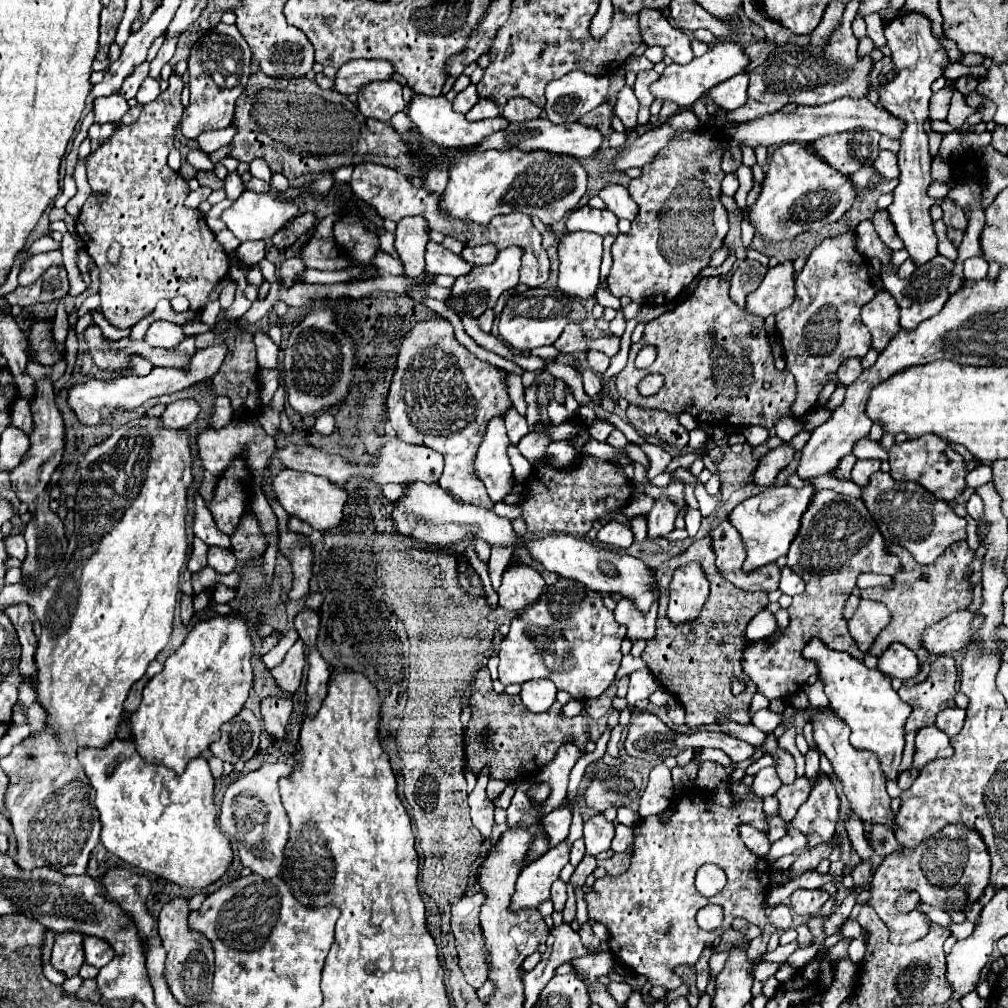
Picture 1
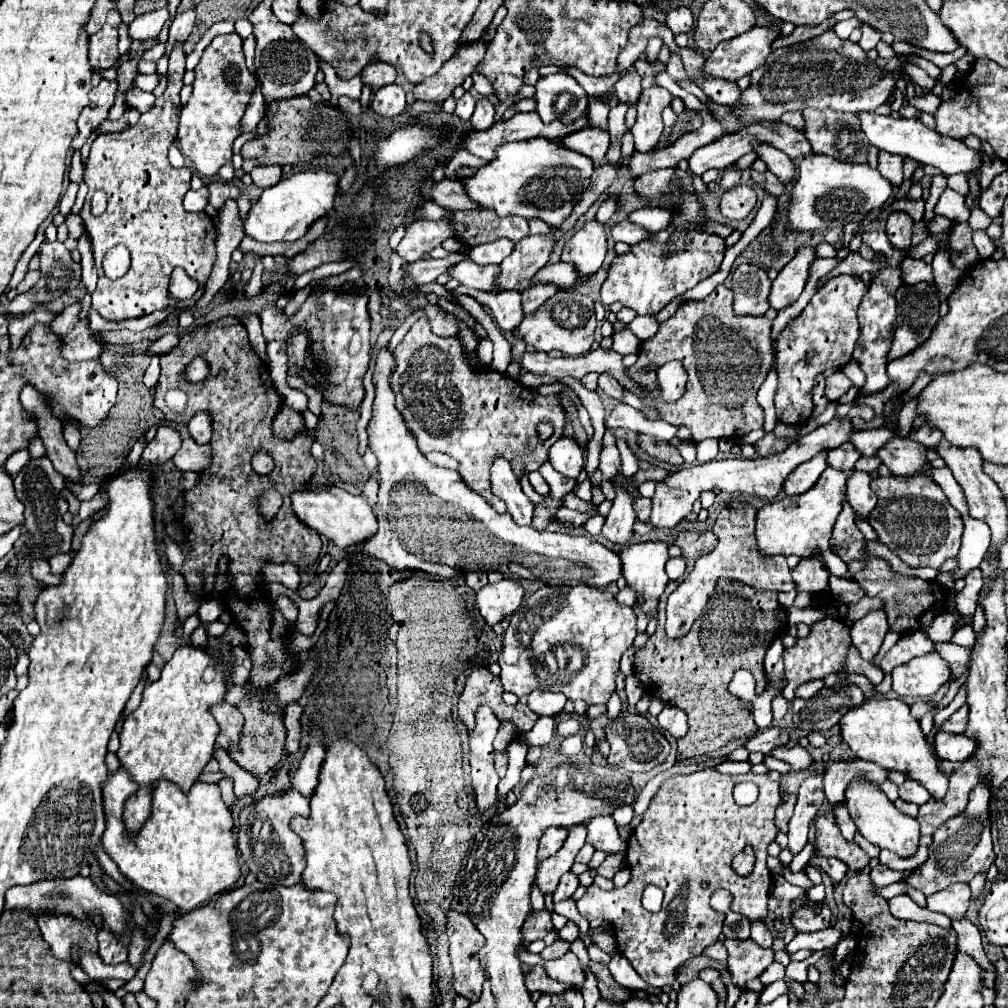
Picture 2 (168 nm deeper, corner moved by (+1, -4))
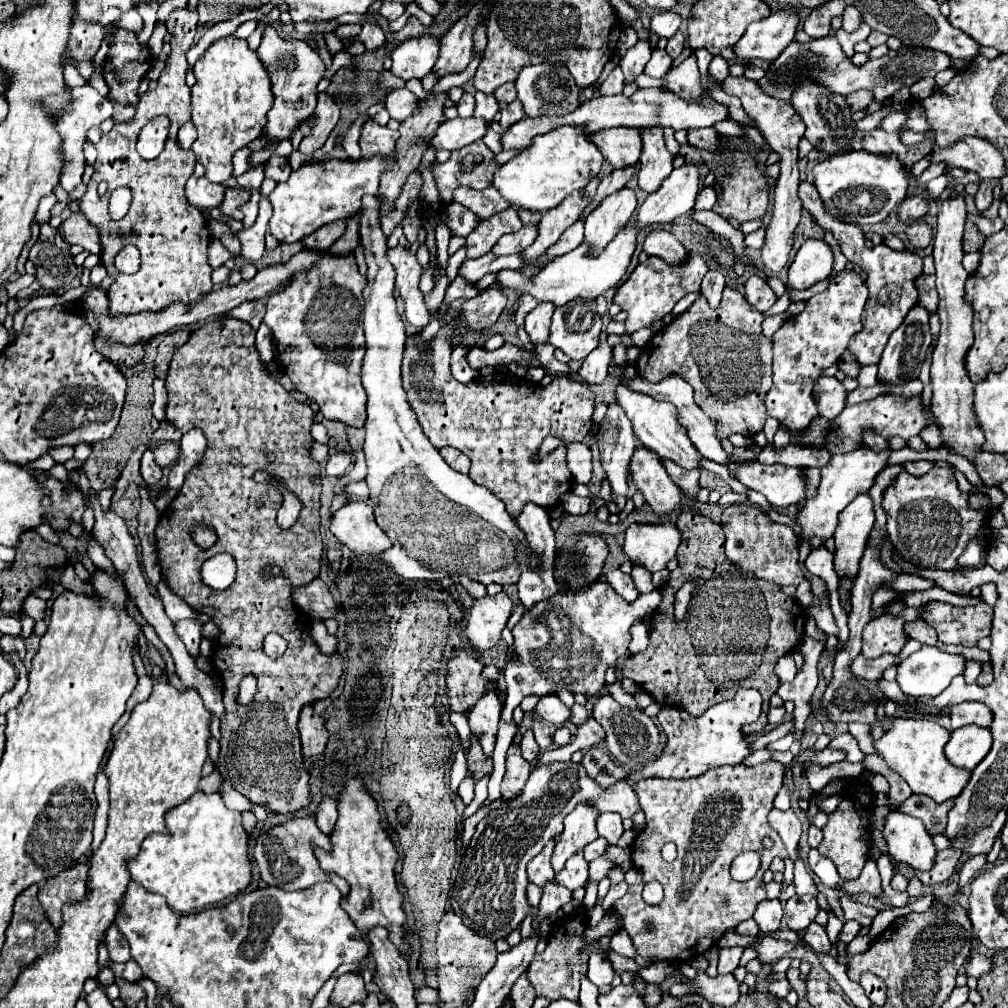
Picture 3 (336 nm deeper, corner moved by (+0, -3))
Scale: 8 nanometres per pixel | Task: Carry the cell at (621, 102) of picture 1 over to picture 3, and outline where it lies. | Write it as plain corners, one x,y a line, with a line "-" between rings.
638,40
620,60
620,68
624,72
624,78
626,82
632,82
636,76
642,74
646,62
650,60
650,54
652,54
652,46
650,46
650,40

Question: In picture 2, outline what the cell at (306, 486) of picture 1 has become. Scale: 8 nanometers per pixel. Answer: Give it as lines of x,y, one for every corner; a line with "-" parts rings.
323,485
323,487
293,491
291,505
299,521
303,521
307,527
317,531
319,535
325,535
339,549
347,549
349,545
371,539
377,533
377,517
371,505
365,501
365,497
351,495
337,485

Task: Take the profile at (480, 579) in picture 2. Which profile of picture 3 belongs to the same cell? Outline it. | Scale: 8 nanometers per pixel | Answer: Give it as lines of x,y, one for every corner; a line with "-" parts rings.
464,578
464,580
462,580
462,586
464,586
474,598
482,598
482,596
486,596
486,586
480,584
480,582
472,582
472,580

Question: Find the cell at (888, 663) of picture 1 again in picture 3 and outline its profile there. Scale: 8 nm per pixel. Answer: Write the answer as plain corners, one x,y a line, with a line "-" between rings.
922,646
898,664
896,682
908,696
938,696
950,680
964,674
966,658
946,654
936,646

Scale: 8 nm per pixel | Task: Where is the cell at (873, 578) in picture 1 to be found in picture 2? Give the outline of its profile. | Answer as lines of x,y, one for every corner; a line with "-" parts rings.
827,467
819,481
799,497
785,497
775,503
767,503
757,511
757,525
755,525
755,537
757,537
757,547
761,555
773,557
773,555
797,555
797,557
809,557
815,547
821,549
825,557
825,565
831,569
833,575
841,577
849,573
847,563
839,559
835,553
829,551
829,539
831,539
831,529
835,525
835,519
841,511
843,495
845,495
845,481
849,473
837,471
833,467

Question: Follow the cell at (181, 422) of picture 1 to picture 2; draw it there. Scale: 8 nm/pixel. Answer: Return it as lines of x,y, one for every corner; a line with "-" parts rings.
161,423
157,427
157,433
155,437
147,443
143,455
141,455
141,461
145,465
157,465
157,463
163,463
167,459
171,459
175,455
175,451
181,447
181,433
169,425
169,423

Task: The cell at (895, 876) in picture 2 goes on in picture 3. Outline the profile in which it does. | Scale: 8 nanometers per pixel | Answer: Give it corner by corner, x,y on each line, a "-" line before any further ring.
952,848
950,850
942,850
942,852
938,852
932,870
928,870
928,872
916,872
916,876
922,880
922,884
936,884
936,882
950,880
954,876
954,872
956,872
958,858
960,858
958,850
952,850

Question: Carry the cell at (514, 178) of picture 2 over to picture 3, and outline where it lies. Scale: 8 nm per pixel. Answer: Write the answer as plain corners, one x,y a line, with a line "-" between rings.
560,126
548,134
536,136
534,144
522,150
494,174
494,186
512,204
528,210
546,212
558,206
574,190
582,190
600,174
604,156
582,128

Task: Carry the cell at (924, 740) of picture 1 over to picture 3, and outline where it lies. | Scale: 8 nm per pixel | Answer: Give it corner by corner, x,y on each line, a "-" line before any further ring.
964,726
952,732
950,742
946,744
946,758
960,768
974,770
978,762
990,752
992,738
988,728
980,726

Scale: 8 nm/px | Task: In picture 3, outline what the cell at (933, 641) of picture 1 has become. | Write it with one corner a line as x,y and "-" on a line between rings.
884,654
876,660
868,660
864,656
856,656
852,666
850,666
850,672
858,678
866,678
866,680
880,680
882,678
882,672
888,668
888,666
894,666
894,658
892,654

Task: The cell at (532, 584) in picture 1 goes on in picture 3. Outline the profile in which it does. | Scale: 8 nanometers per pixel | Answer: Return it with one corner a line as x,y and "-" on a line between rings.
506,592
478,598
470,610
470,618
464,630
470,644
480,652
494,648
502,638
502,630
506,628
510,614
512,602

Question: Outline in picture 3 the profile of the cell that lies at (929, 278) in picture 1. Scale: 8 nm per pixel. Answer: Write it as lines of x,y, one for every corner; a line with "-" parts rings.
916,304
908,312
902,326
888,340
888,346
886,346
886,350
882,354
882,360
878,364
880,366
878,382
882,382
882,384
902,384
902,382
918,378
920,366
924,362
924,356
926,356
926,350
928,350
930,342
932,342
932,334
928,330
928,312
922,306

